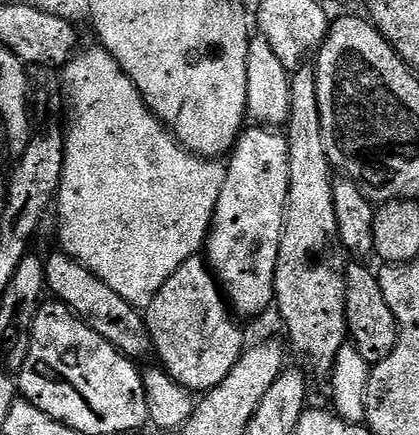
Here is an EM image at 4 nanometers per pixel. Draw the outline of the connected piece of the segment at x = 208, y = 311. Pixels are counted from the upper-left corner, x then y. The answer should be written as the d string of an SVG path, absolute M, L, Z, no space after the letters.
M201 256L189 258L169 277L167 284L163 284L163 288L155 292L149 305L144 307L143 317L145 329L149 331L153 341L153 350L161 357L160 365L180 386L194 392L214 390L227 376L227 372L235 368L235 364L247 349L245 334L233 323L235 318L227 305L227 299L221 293L221 287L214 278L208 261Z

